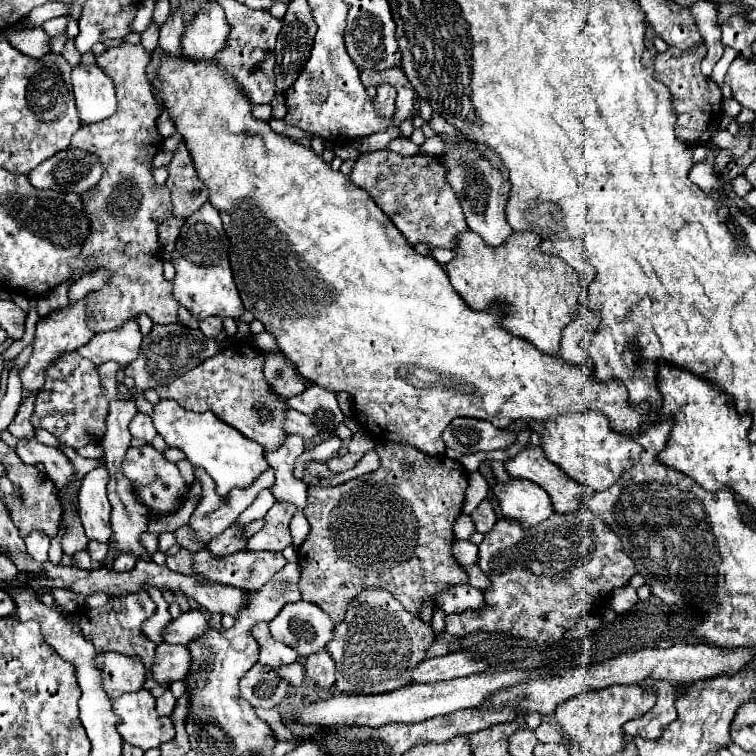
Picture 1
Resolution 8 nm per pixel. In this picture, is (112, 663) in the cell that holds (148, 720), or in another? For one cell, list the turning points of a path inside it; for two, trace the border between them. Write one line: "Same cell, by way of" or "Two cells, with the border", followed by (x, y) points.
Two cells, with the border (111, 702), (114, 701), (116, 697), (120, 697), (120, 695), (123, 695), (124, 693), (134, 692), (143, 688)

